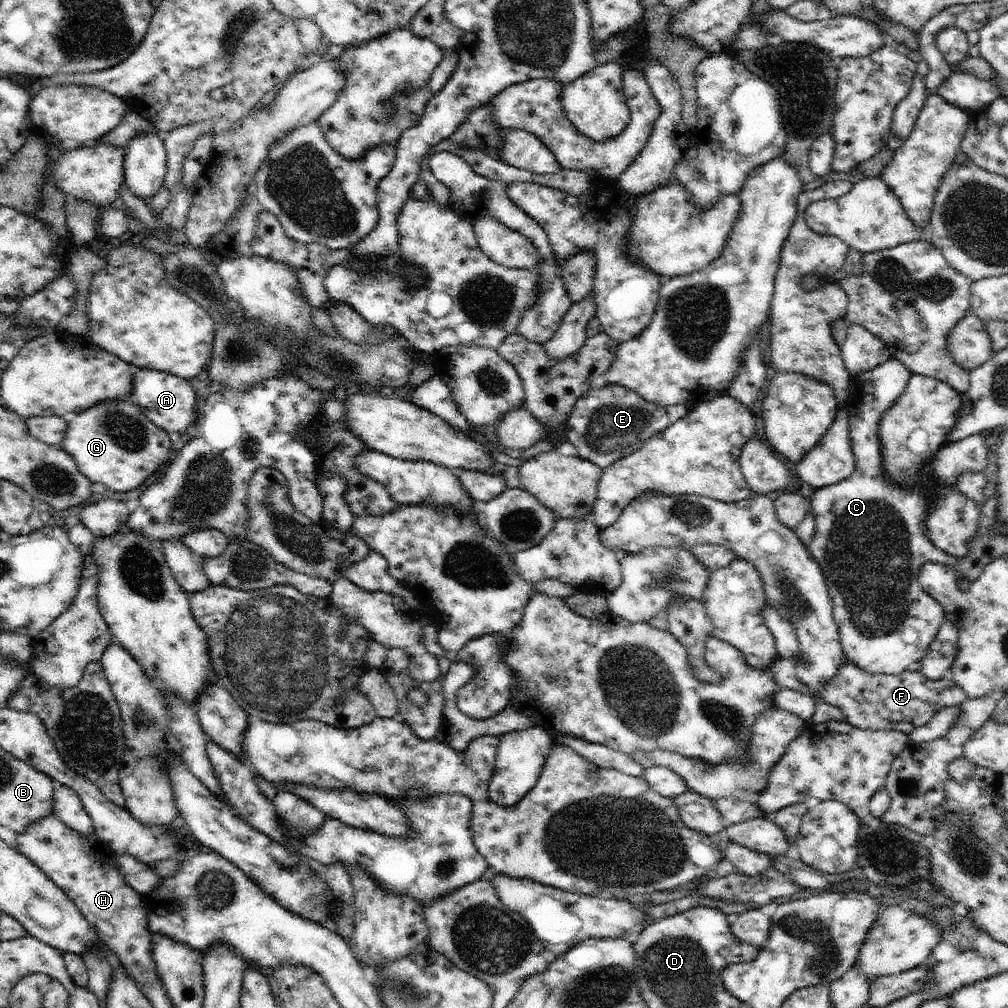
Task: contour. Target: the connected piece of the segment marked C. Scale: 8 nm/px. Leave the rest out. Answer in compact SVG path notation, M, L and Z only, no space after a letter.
M892 357L868 372L860 372L851 377L849 390L852 396L850 401L845 402L844 408L849 411L848 426L856 468L846 480L816 489L809 498L808 512L816 518L816 534L812 542L808 542L807 549L817 560L826 579L826 588L834 605L833 619L838 628L843 657L845 662L852 662L868 674L897 675L918 666L928 652L928 646L936 638L938 628L946 621L942 606L922 588L918 574L926 562L954 567L959 560L928 543L926 518L928 508L934 502L934 498L928 496L930 490L922 492L918 486L906 490L906 486L890 484L882 468L882 450L878 436L880 418L904 394L910 378L912 376L908 368Z

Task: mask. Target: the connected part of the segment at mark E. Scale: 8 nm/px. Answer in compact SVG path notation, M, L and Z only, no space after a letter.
M620 384L600 389L589 388L575 403L566 422L566 441L578 450L578 457L605 469L620 458L642 448L641 443L658 436L662 430L688 414L686 406L660 406L642 398Z

